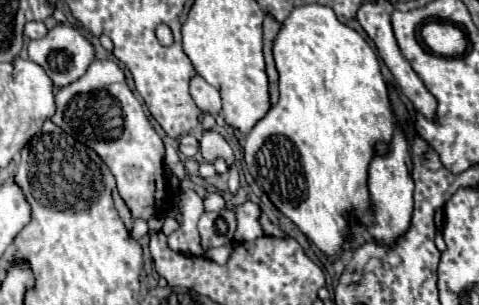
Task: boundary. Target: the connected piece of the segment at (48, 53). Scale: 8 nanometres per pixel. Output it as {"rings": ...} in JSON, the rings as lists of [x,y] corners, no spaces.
{"rings":[[[57,24],[55,28],[51,28],[45,38],[37,38],[31,40],[27,46],[29,52],[29,60],[33,60],[35,64],[39,64],[47,76],[53,80],[55,88],[63,88],[75,80],[79,80],[85,70],[89,68],[89,64],[95,60],[95,48],[93,44],[73,26],[69,24]]]}

